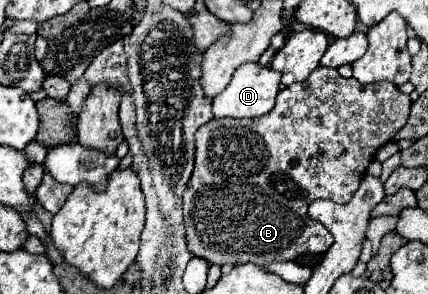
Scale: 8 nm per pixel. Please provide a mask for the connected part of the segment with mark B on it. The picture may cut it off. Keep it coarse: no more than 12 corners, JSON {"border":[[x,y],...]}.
{"border":[[317,66],[203,124],[183,194],[209,264],[323,254],[409,96]]}

